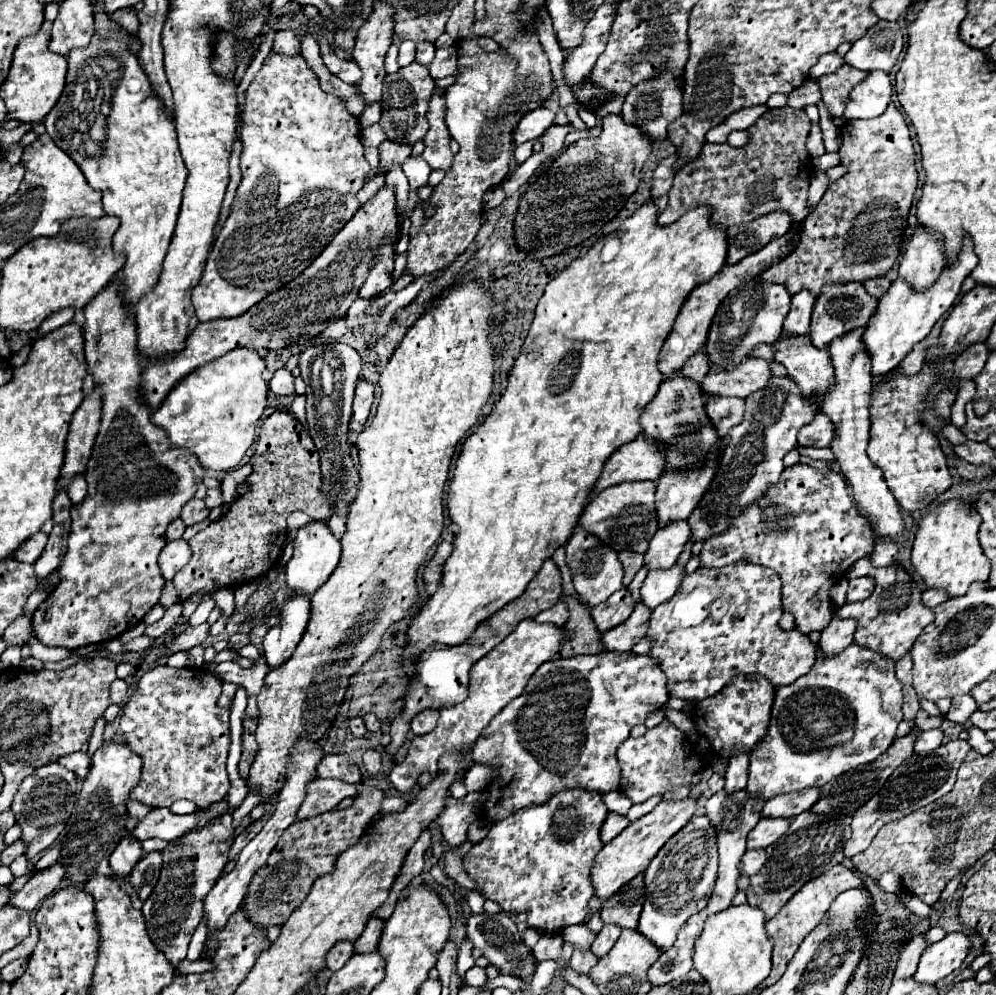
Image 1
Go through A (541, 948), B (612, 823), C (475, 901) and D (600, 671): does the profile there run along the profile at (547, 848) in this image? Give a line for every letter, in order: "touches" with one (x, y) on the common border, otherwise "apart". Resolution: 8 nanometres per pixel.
A: touches (551, 935)
B: touches (600, 828)
C: touches (480, 894)
D: touches (548, 800)

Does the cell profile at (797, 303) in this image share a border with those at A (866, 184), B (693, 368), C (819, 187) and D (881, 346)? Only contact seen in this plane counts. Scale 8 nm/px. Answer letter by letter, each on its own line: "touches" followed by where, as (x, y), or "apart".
A: touches (807, 292)
B: apart
C: apart
D: apart

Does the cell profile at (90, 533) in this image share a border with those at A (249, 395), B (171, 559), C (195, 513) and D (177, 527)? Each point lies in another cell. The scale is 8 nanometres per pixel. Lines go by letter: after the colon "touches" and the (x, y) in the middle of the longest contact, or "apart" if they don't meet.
A: touches (172, 444)
B: touches (158, 562)
C: touches (184, 505)
D: touches (166, 527)

